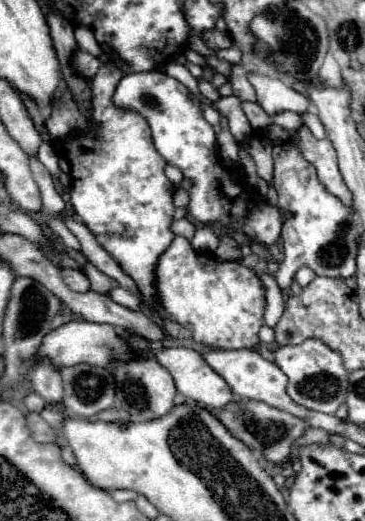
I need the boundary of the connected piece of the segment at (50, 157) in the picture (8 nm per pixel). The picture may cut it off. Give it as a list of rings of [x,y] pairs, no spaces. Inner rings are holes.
[[[44,140],[42,144],[40,144],[40,148],[38,148],[38,152],[36,152],[36,158],[48,168],[48,172],[52,174],[52,176],[56,176],[64,186],[70,186],[70,182],[72,182],[72,178],[68,176],[68,174],[62,174],[60,172],[60,166],[58,166],[58,154],[56,154],[56,148],[54,148],[54,142],[50,142],[50,140]]]

